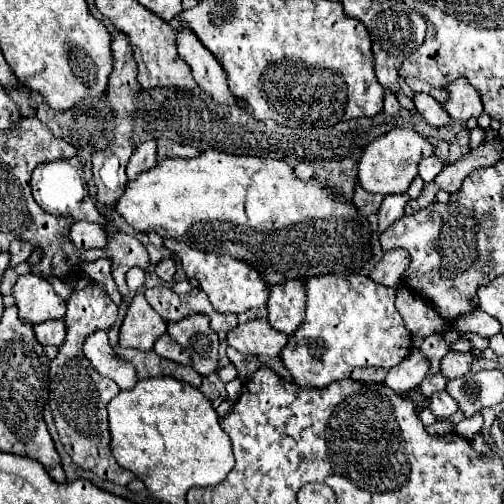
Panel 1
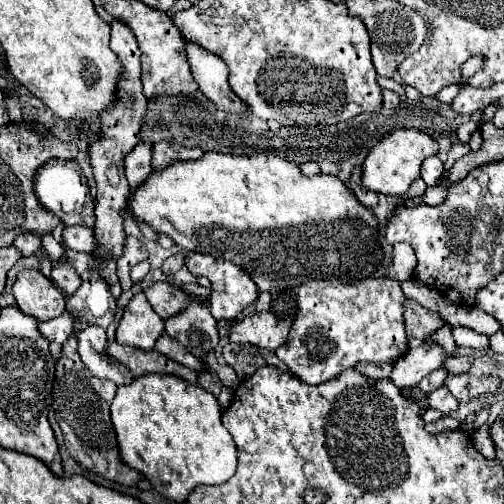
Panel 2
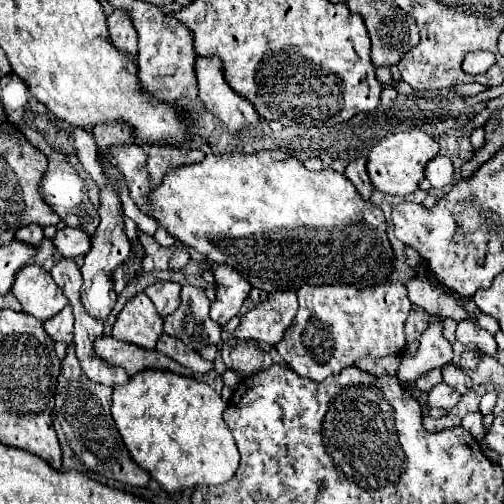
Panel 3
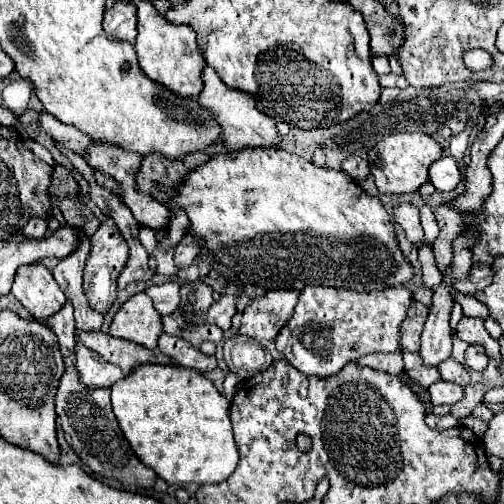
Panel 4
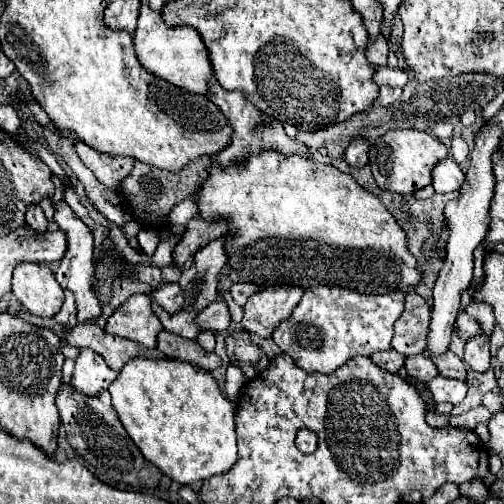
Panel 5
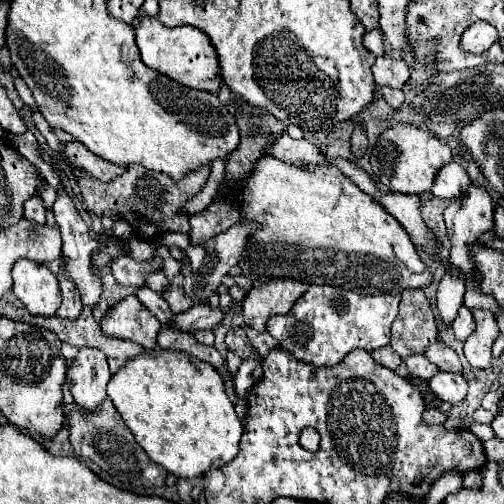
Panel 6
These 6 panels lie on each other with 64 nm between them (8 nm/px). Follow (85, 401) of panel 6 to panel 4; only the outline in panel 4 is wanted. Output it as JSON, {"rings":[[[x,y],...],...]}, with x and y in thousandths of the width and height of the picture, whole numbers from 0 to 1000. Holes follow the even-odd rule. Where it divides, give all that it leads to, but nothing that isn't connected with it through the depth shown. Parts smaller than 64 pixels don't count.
{"rings":[[[151,683],[151,734],[155,734],[159,758],[175,770],[222,766],[230,754],[246,746],[246,738],[234,726],[214,722],[210,714],[198,714],[190,698],[183,698],[163,683]]]}

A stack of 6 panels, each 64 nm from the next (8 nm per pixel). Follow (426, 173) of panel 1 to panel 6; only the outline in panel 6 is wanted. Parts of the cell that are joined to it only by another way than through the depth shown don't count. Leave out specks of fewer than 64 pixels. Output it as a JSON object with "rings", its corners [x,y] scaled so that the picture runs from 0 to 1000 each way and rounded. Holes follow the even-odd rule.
{"rings":[[[893,321],[889,329],[873,333],[865,361],[857,369],[857,385],[865,393],[905,397],[921,389],[921,381],[929,381],[933,365],[937,365],[937,353],[929,349],[925,333],[917,333],[909,321]]]}

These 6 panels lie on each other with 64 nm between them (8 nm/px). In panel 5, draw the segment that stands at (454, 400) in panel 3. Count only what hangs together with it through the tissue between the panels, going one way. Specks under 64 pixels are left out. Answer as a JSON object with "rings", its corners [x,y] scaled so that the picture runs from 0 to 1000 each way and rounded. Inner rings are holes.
{"rings":[[[865,746],[853,754],[853,778],[865,798],[893,798],[893,802],[913,802],[925,790],[929,766],[921,754],[905,750],[885,750],[885,746]]]}

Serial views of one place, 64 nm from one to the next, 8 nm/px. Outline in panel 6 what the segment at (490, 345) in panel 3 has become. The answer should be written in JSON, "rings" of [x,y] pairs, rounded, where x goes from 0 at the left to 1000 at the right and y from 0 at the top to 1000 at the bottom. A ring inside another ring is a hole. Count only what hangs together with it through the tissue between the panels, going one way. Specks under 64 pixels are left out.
{"rings":[[[913,611],[913,619],[905,623],[905,635],[897,639],[897,659],[901,659],[901,667],[905,667],[905,675],[913,675],[913,679],[925,679],[925,671],[940,659],[940,627],[937,627],[937,619],[929,615],[929,611]]]}

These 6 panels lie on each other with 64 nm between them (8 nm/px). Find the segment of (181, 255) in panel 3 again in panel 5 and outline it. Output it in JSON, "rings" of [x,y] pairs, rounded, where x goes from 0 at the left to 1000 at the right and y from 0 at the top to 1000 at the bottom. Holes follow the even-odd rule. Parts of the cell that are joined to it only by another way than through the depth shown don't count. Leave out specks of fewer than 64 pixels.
{"rings":[[[385,429],[377,440],[373,440],[373,452],[365,460],[365,472],[361,480],[345,492],[345,520],[349,528],[365,540],[381,528],[381,508],[389,504],[393,492],[409,488],[417,476],[429,476],[429,472],[440,472],[448,460],[456,456],[452,440],[440,433],[440,437],[405,437],[397,429]]]}

